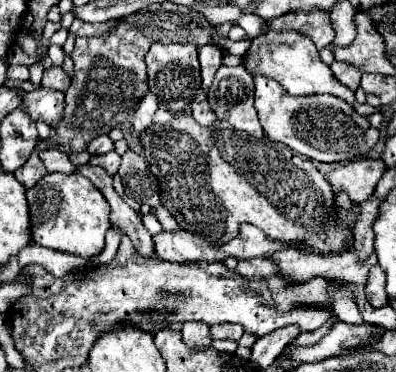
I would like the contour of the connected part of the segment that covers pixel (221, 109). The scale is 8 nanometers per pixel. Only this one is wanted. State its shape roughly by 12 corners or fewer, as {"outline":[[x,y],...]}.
{"outline":[[221,65],[207,91],[217,119],[263,137],[253,75]]}

